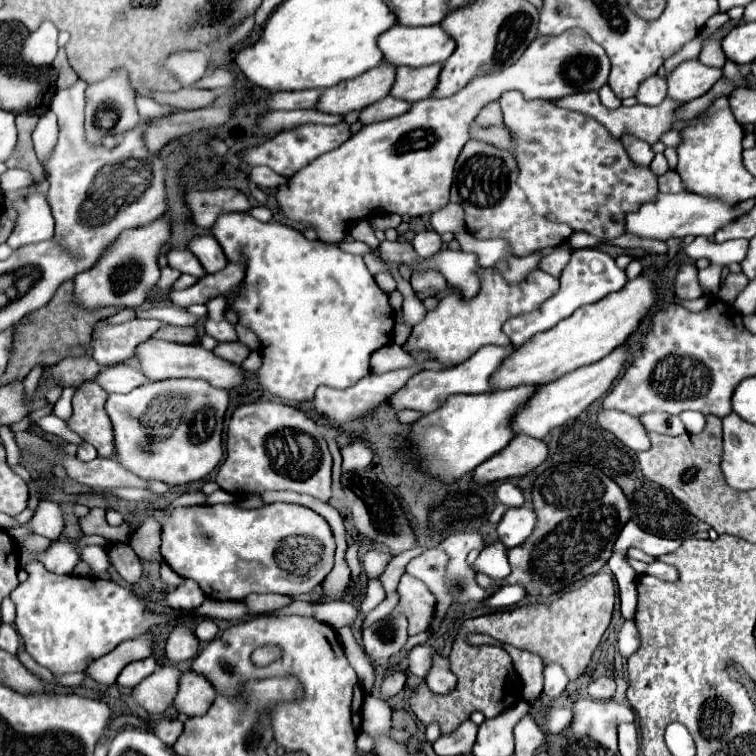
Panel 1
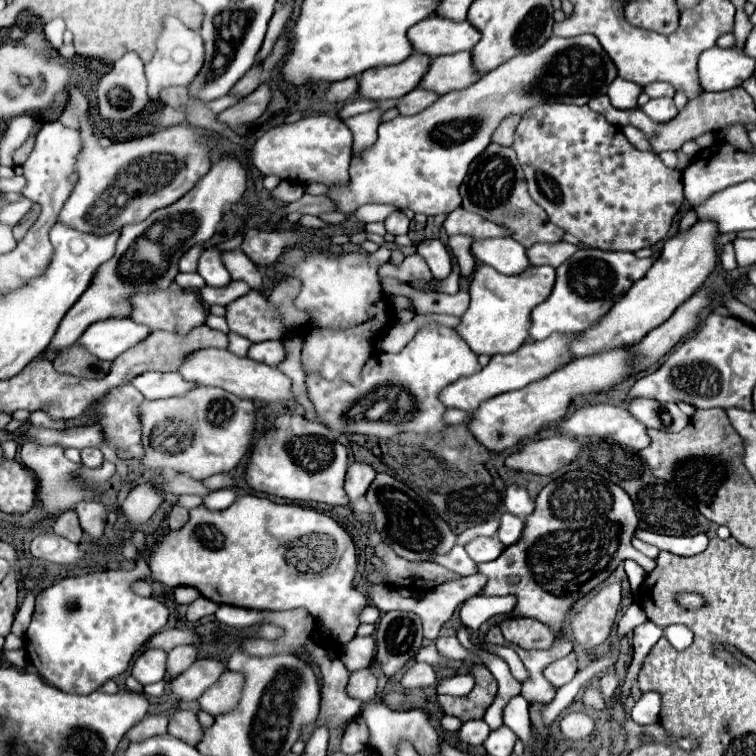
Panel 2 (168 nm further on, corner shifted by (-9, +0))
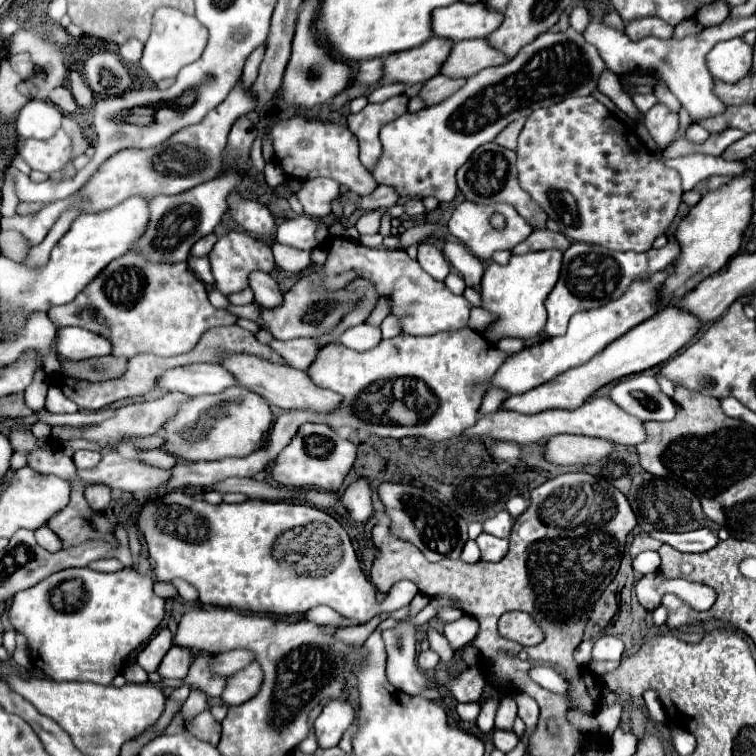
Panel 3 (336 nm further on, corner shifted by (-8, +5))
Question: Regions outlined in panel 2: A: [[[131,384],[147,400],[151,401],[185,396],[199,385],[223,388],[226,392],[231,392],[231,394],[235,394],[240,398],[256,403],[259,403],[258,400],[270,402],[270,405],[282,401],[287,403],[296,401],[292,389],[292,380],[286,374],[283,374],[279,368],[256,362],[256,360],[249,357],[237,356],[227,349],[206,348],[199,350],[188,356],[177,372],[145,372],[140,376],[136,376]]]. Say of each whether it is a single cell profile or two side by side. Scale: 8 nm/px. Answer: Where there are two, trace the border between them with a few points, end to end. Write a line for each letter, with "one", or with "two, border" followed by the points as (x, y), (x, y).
A: two, border (178, 373), (188, 380), (195, 380), (199, 384)

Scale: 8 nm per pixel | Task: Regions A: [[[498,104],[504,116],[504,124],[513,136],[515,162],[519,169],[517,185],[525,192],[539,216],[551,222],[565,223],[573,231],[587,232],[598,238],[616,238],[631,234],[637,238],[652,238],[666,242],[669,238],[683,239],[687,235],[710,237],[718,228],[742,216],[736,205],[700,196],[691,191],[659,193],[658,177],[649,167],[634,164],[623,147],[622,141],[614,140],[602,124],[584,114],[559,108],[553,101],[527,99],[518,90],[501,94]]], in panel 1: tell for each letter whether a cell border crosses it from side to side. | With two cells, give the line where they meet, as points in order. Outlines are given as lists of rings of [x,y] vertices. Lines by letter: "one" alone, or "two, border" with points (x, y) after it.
A: two, border (658, 192), (655, 196), (645, 200), (634, 211), (629, 211), (623, 217), (624, 233)

